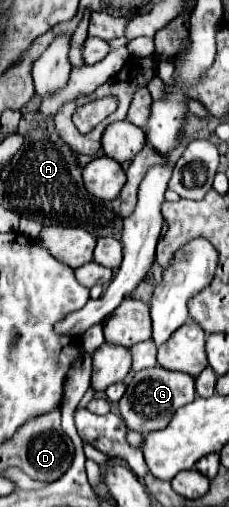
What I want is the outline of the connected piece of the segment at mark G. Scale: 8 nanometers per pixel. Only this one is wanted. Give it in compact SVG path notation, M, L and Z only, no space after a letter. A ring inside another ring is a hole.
M160 365L142 369L134 375L130 385L126 387L126 393L120 399L120 415L126 423L128 429L138 431L142 435L148 435L150 431L164 429L174 413L184 407L186 403L194 401L196 389L194 389L194 377L188 373L178 373L178 371L168 371Z

